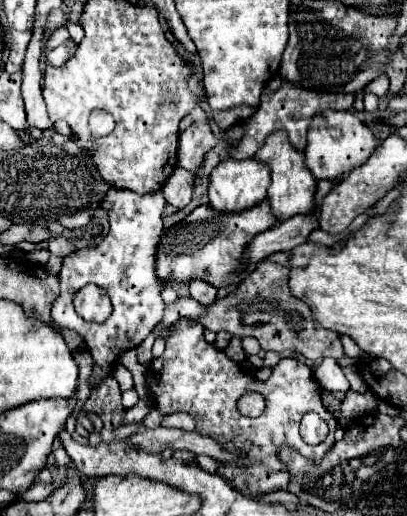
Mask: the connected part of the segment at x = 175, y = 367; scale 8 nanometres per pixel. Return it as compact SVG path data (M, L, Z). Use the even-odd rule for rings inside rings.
M179 319L177 325L171 327L165 353L155 363L151 363L147 371L151 399L155 399L157 409L167 415L187 411L197 423L197 433L215 439L223 451L235 453L239 457L239 461L233 463L217 461L217 475L221 475L243 495L265 495L287 489L289 473L277 459L277 449L283 443L293 445L303 457L311 461L321 461L335 443L333 433L337 429L337 419L321 403L321 385L315 381L311 369L293 357L281 359L273 367L273 373L267 381L257 381L249 371L231 361L221 349L207 343L203 339L203 331L205 327L189 319ZM245 391L263 393L267 405L261 417L251 419L239 415L235 403ZM307 411L319 413L329 423L329 435L319 445L307 445L299 435L299 421Z

